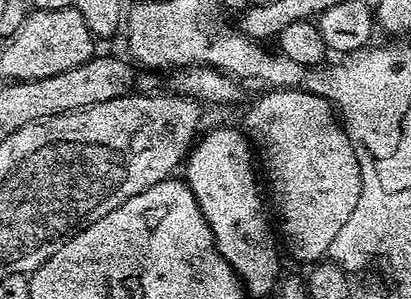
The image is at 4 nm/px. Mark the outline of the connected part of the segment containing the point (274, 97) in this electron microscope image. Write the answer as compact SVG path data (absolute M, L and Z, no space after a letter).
M291 89L267 93L249 109L242 127L249 140L264 150L264 167L272 190L270 203L280 214L279 234L282 239L284 234L288 251L298 262L312 265L327 256L330 241L358 205L358 193L362 193L358 157L328 100Z

